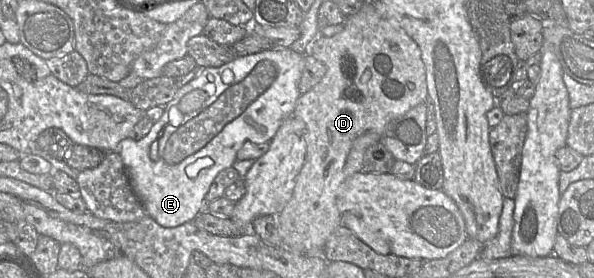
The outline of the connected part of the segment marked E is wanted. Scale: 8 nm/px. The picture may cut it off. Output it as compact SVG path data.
M275 47L258 53L233 57L220 67L205 67L193 80L182 86L165 106L162 117L140 140L123 139L119 153L130 185L148 216L160 226L171 228L193 221L205 207L206 194L215 177L233 166L237 152L246 141L270 142L282 123L293 116L301 95L299 81L304 68L304 54L288 47Z

